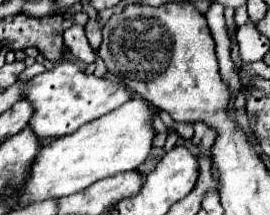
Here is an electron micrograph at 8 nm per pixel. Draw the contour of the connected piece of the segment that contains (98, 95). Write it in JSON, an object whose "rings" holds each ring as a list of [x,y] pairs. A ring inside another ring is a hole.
{"rings":[[[61,61],[55,69],[35,75],[29,81],[29,87],[25,89],[25,99],[35,109],[35,115],[31,117],[29,125],[43,139],[57,139],[69,135],[81,125],[111,113],[131,97],[133,93],[125,85],[115,83],[107,77],[87,75],[85,71],[81,71],[77,61]]]}

